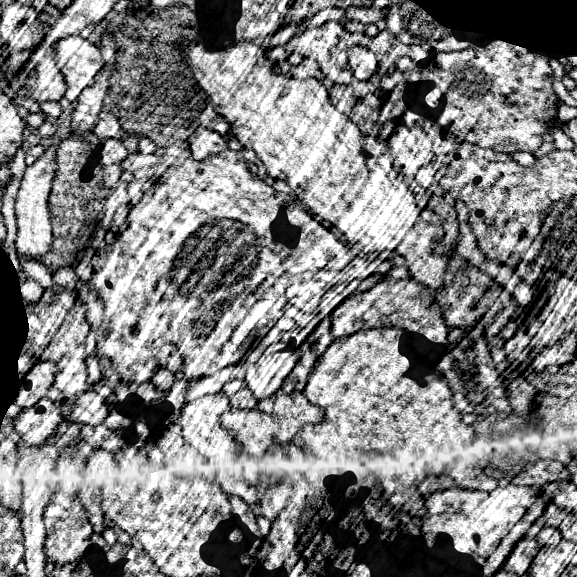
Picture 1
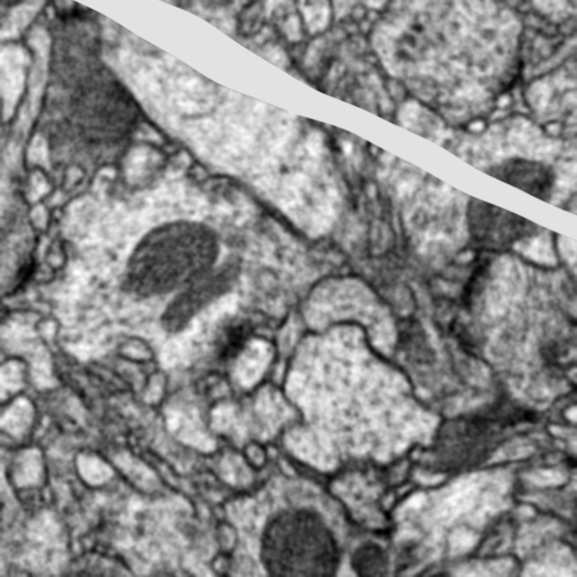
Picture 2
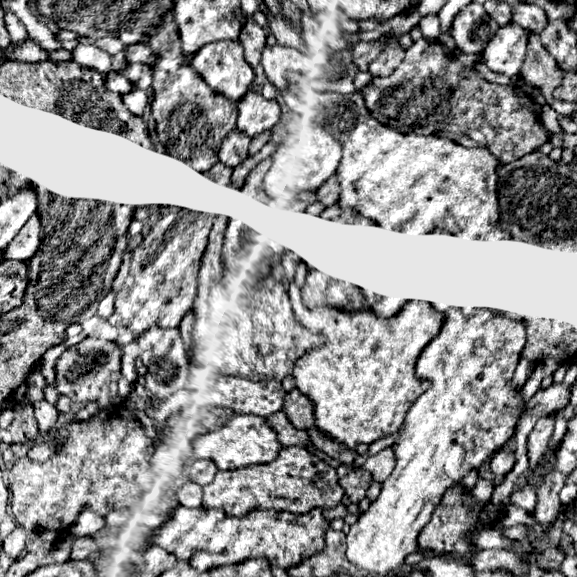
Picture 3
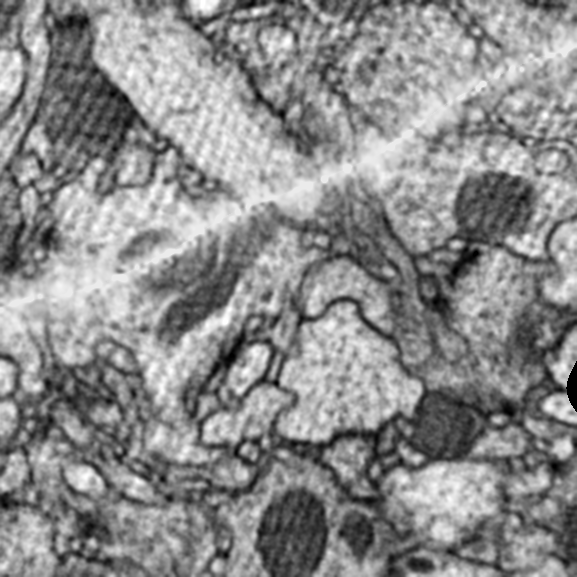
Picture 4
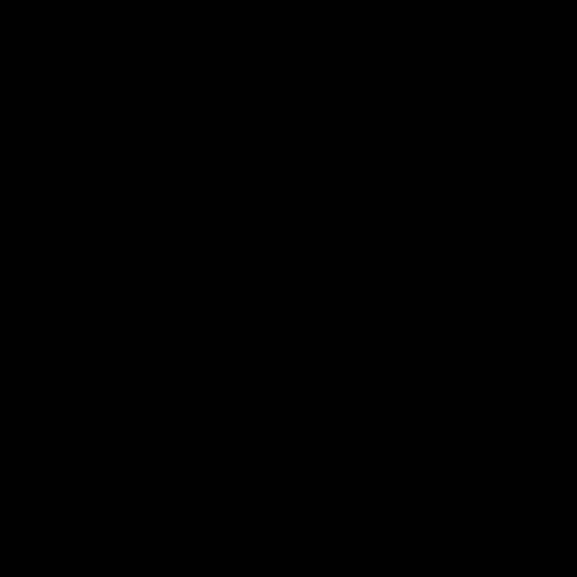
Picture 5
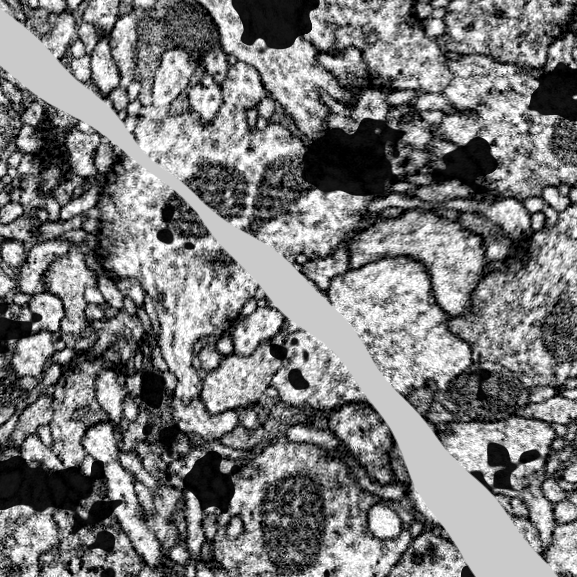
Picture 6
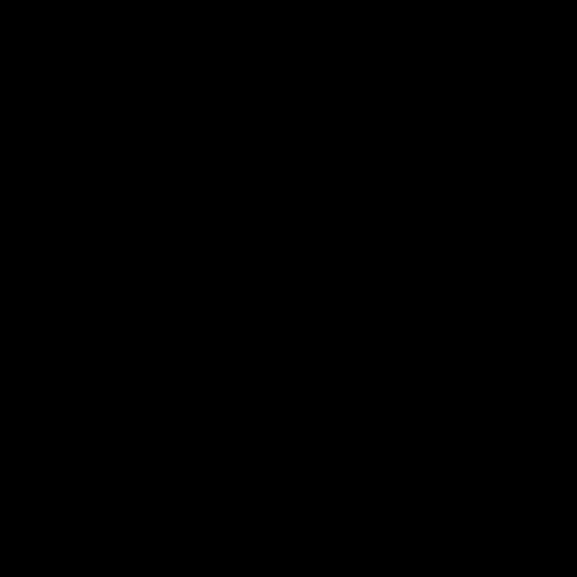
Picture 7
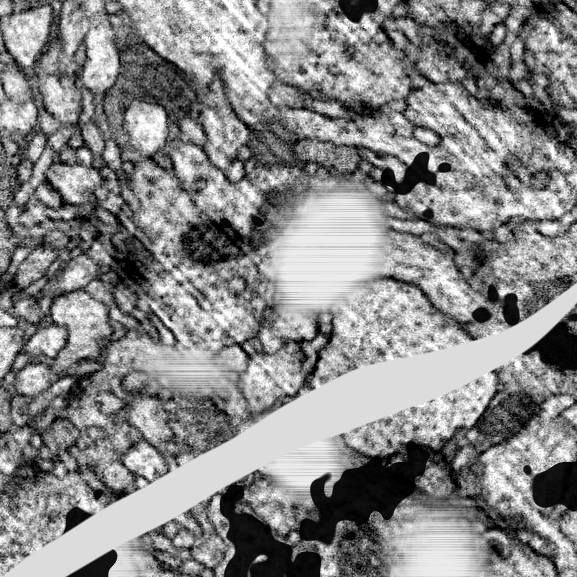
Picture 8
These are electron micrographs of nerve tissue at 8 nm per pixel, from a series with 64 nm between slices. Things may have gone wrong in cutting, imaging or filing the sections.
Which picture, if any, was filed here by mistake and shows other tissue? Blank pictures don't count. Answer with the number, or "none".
3

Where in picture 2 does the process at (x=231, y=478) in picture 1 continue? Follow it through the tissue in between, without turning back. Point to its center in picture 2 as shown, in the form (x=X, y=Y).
(x=211, y=493)

